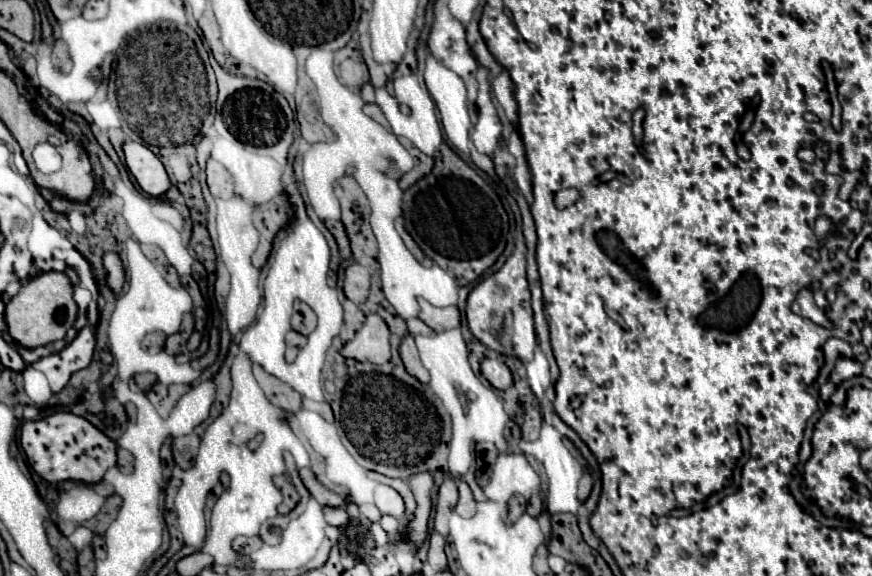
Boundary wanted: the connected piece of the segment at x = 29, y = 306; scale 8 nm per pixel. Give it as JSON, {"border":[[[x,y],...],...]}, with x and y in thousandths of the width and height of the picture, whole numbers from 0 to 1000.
{"border":[[[47,472],[45,479],[29,490],[22,500],[22,510],[8,528],[6,559],[8,559],[8,573],[10,573],[15,590],[19,590],[29,604],[42,604],[42,601],[52,601],[52,597],[58,597],[63,590],[75,587],[77,573],[86,563],[88,538],[91,535],[88,535],[88,524],[84,521],[84,493],[81,493],[81,486],[72,472]]]}

